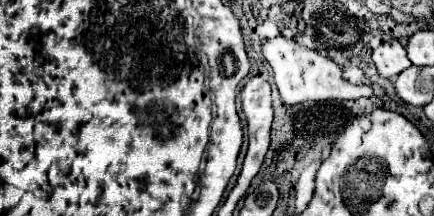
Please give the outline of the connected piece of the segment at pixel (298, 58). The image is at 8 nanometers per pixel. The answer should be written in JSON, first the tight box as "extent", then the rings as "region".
{"extent":[262,34,372,104],"region":[[[282,34],[262,40],[262,54],[274,68],[274,80],[280,90],[284,104],[302,104],[302,102],[326,102],[326,100],[358,100],[362,96],[372,96],[372,86],[350,84],[342,78],[342,68],[332,62],[328,56],[318,54],[312,48],[300,46],[296,40],[284,38]]]}

